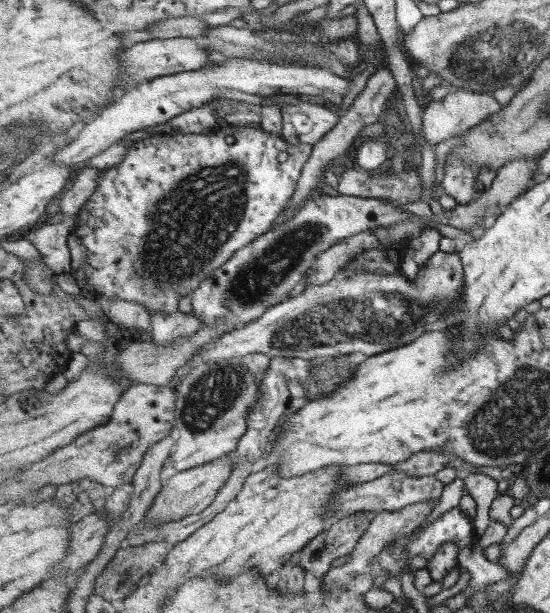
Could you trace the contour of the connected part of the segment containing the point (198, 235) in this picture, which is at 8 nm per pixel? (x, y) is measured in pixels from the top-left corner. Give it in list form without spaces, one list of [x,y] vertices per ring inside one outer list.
[[[218,126],[214,132],[208,134],[158,134],[134,142],[128,149],[126,159],[123,162],[103,169],[96,192],[83,206],[79,213],[78,227],[74,230],[75,236],[87,248],[87,260],[84,263],[87,263],[88,266],[84,271],[90,292],[93,292],[94,296],[103,295],[111,299],[120,298],[138,302],[145,306],[148,312],[175,313],[182,297],[191,298],[191,294],[199,288],[208,275],[216,272],[220,266],[226,265],[236,252],[245,246],[254,244],[259,236],[266,234],[276,226],[276,218],[282,214],[282,210],[286,208],[291,195],[295,193],[305,164],[310,160],[312,154],[312,145],[298,144],[298,146],[292,146],[283,136],[265,131],[262,126]]]

